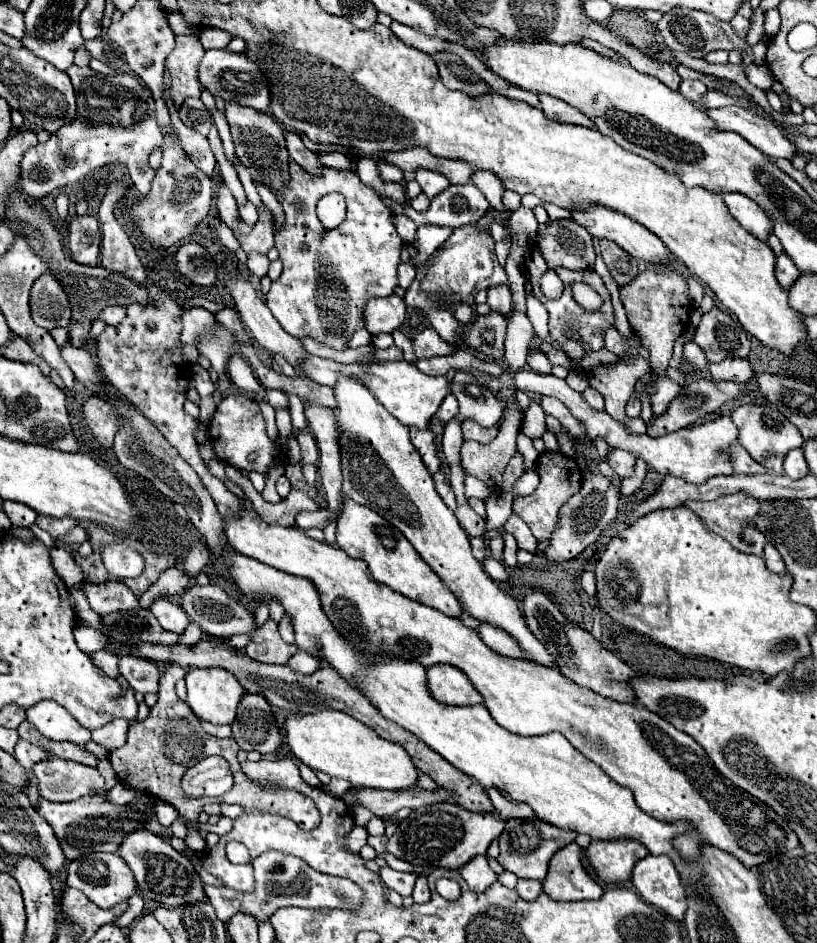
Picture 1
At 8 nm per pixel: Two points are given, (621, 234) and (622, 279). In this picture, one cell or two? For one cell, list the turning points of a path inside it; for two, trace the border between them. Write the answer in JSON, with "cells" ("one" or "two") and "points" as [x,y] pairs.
{"cells":"two","points":[[600,241],[601,239],[606,239],[615,242],[620,248],[628,252],[630,256],[637,258],[639,261]]}

